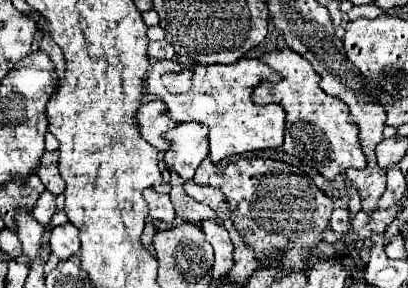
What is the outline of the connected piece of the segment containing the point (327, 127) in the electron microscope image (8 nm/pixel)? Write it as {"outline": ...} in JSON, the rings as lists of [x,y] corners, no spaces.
{"outline":[[[291,48],[265,52],[259,56],[259,60],[275,68],[281,80],[275,84],[261,82],[253,90],[251,98],[255,104],[281,104],[287,112],[283,150],[319,170],[327,180],[333,180],[347,168],[365,168],[365,154],[357,136],[357,124],[347,122],[345,118],[345,114],[349,114],[349,106],[341,98],[329,96],[319,86],[319,78],[311,64],[301,54],[295,54]]]}

